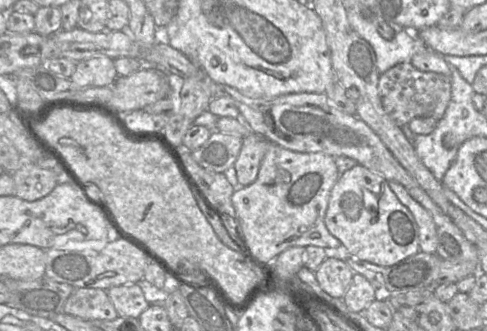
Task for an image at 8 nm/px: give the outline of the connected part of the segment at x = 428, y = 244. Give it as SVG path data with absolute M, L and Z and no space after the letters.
M389 181L388 184L398 200L412 213L417 223L419 228L420 251L425 253L435 253L438 238L436 226L430 213L419 204L401 184L394 181Z

